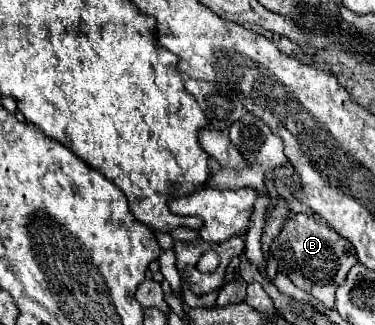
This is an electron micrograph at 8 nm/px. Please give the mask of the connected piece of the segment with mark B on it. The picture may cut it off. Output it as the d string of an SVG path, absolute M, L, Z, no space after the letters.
M298 213L286 221L282 233L272 241L270 253L278 261L278 271L286 273L298 289L312 293L326 307L334 307L336 289L344 283L350 267L358 263L346 239L340 239L326 223L306 213Z

